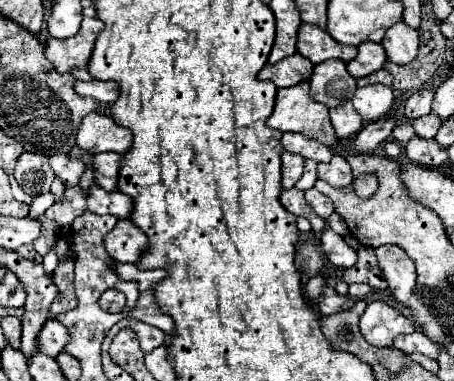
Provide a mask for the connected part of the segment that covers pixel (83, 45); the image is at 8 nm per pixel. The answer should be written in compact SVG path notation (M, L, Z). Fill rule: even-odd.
M83 18L81 30L65 40L47 38L45 56L55 66L59 74L71 72L73 68L87 68L87 62L93 52L93 44L97 34L103 30L103 22L99 18Z

